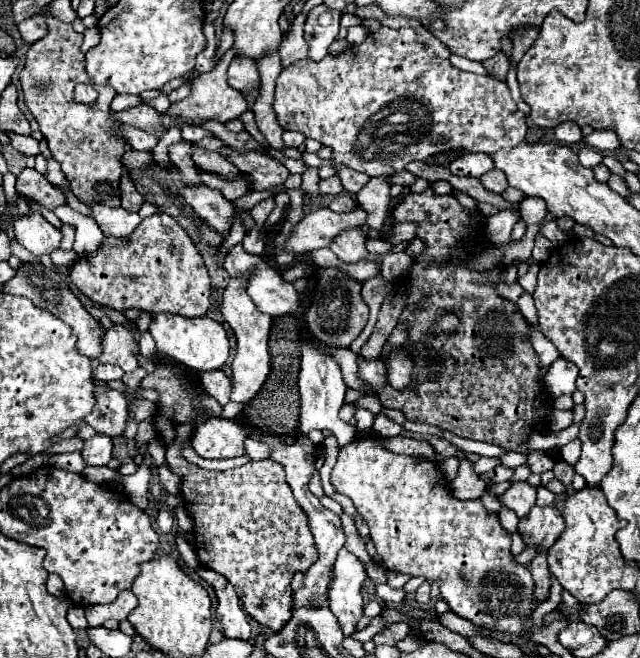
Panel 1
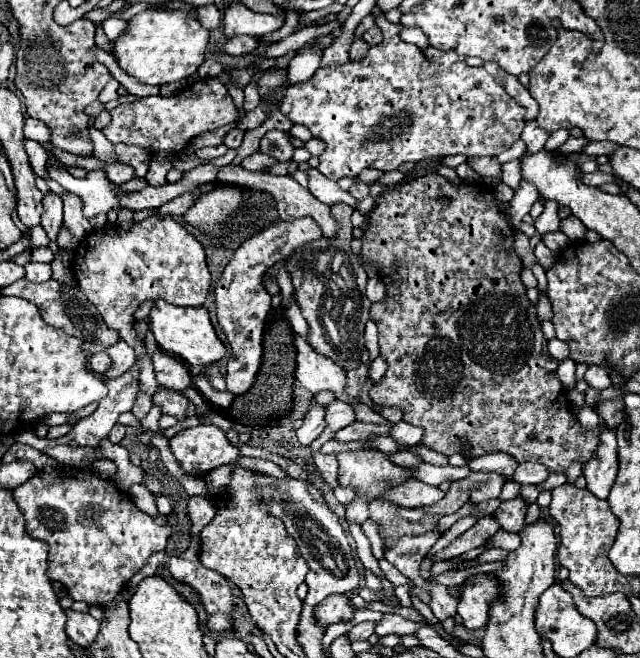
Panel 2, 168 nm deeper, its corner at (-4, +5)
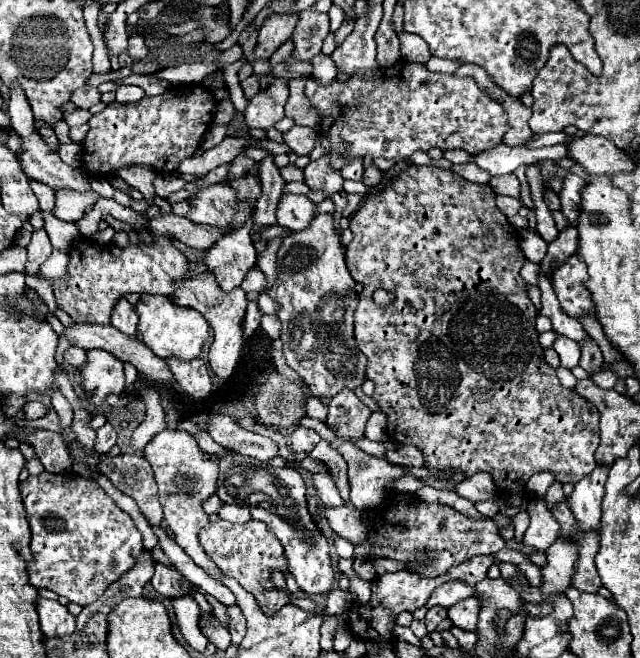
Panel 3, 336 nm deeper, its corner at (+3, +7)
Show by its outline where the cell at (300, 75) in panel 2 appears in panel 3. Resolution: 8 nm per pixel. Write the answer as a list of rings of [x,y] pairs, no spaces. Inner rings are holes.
[[[307,77],[289,81],[289,91],[291,93],[289,93],[289,99],[287,99],[287,105],[285,105],[285,115],[291,117],[297,125],[317,129],[319,113],[313,109],[313,105],[307,101],[307,97],[303,93],[305,81],[307,81]]]

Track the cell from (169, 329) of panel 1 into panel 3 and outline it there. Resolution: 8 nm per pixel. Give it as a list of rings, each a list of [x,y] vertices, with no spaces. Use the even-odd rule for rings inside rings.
[[[141,295],[139,303],[135,305],[135,313],[139,315],[137,331],[141,341],[157,355],[157,357],[171,357],[177,355],[179,359],[197,359],[201,353],[203,343],[209,337],[207,321],[195,313],[193,309],[173,305],[165,295]]]

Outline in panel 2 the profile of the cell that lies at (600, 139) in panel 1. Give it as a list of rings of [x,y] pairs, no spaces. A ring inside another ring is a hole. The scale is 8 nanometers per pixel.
[[[568,137],[568,141],[560,147],[560,153],[574,153],[574,151],[582,151],[590,141],[586,141],[584,137]]]

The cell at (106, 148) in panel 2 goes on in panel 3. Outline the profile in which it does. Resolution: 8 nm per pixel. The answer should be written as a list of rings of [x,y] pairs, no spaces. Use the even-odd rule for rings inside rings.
[[[141,165],[141,167],[121,167],[117,171],[117,175],[121,179],[125,179],[125,183],[129,183],[131,187],[139,189],[143,193],[143,197],[147,199],[149,206],[154,204],[153,195],[155,195],[155,191],[153,183],[158,174],[151,167],[147,167],[147,165]]]

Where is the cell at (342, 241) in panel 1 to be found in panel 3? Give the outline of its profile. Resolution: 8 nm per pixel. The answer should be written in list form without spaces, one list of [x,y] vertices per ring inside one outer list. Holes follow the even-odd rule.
[[[283,195],[279,199],[277,209],[277,221],[281,227],[287,227],[291,231],[303,231],[313,219],[315,203],[311,203],[305,195]]]

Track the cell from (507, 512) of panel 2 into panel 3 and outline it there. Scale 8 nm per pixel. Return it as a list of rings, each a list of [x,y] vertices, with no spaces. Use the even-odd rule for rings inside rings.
[[[391,493],[373,513],[367,513],[367,541],[355,545],[353,557],[389,557],[405,563],[411,573],[439,577],[453,565],[475,555],[493,555],[503,547],[505,541],[493,519],[473,521],[445,503],[417,501],[415,493]]]

